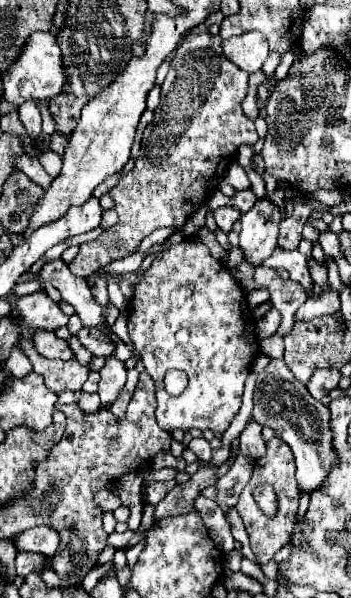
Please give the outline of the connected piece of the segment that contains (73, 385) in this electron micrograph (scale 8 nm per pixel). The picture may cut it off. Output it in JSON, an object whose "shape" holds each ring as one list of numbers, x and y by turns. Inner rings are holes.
{"shape":[[22,336,20,338,20,348,22,352,28,356,30,364,34,366,34,372,40,374,44,378,44,384,48,386,48,390,52,392,62,392,62,390,72,390,72,392,80,392,82,384,88,378,88,368,82,366,76,358,72,360,48,360,42,358,32,344,30,336]]}

